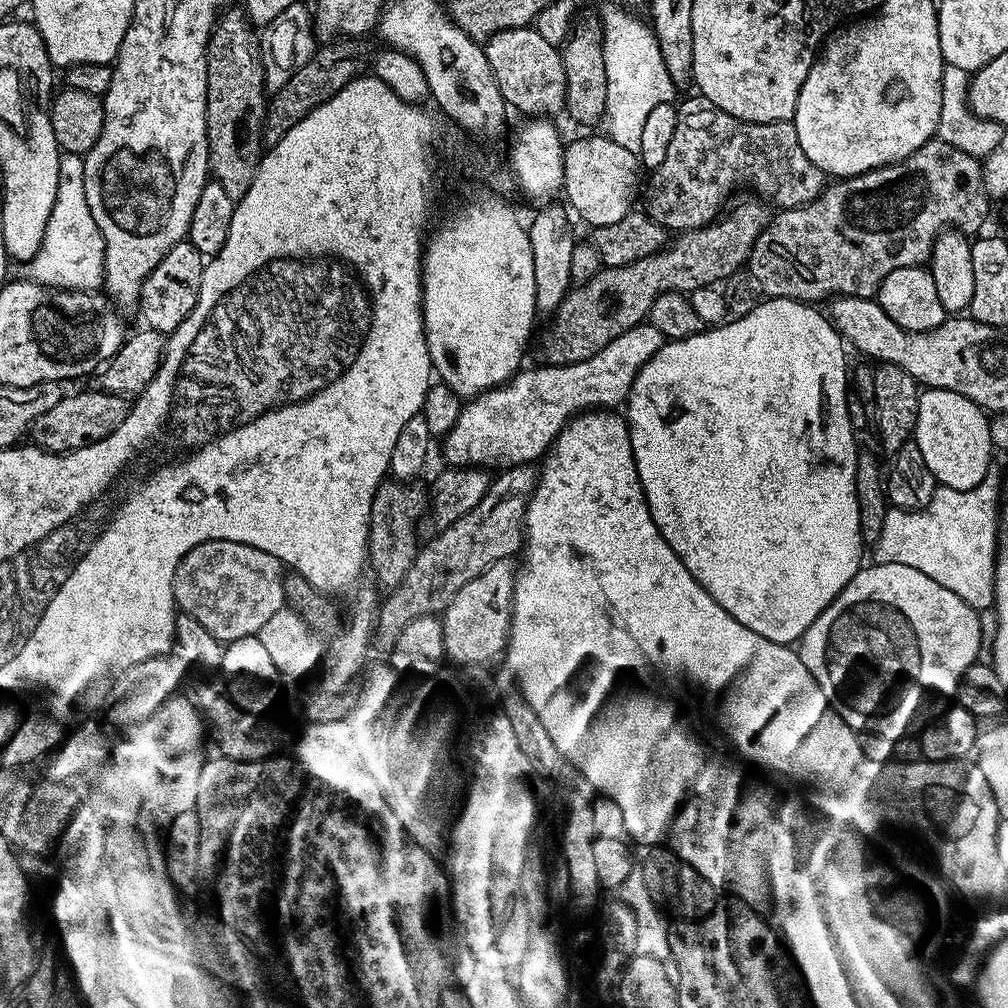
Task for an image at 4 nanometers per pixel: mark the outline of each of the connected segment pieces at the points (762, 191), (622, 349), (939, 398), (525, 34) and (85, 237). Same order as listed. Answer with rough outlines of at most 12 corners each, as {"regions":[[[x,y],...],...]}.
{"regions":[[[679,101],[643,211],[705,228],[724,191],[777,209],[818,198],[826,174],[795,123],[755,124]],[[647,322],[577,364],[521,367],[442,437],[452,466],[539,461],[573,416],[628,399]],[[921,391],[914,443],[937,485],[978,486],[994,464],[989,413]],[[535,27],[483,49],[509,109],[564,112],[561,49]],[[64,152],[54,210],[27,279],[96,290],[104,239],[84,156]]]}

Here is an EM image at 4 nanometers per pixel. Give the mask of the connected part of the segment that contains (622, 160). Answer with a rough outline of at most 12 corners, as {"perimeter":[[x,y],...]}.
{"perimeter":[[611,137],[565,145],[563,195],[598,229],[633,209],[637,153]]}

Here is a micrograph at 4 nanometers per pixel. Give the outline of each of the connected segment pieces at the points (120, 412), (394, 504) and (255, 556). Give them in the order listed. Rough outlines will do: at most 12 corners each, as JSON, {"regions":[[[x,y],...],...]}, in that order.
{"regions":[[[113,392],[65,394],[32,423],[49,452],[106,438],[130,404]],[[388,478],[372,499],[371,575],[388,590],[417,554],[426,492]],[[242,542],[182,557],[172,597],[221,642],[286,604],[285,565]]]}

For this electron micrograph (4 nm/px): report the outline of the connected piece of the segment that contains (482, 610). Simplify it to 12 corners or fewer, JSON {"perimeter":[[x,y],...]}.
{"perimeter":[[494,561],[439,617],[444,654],[484,664],[508,646],[516,568]]}

